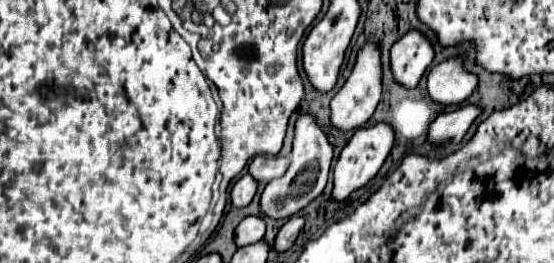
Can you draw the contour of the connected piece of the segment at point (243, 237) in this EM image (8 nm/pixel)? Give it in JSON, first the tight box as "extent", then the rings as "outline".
{"extent":[235,217,265,245],"outline":[[[245,217],[237,229],[235,229],[235,245],[251,245],[255,241],[261,241],[265,235],[265,223],[261,217]]]}

